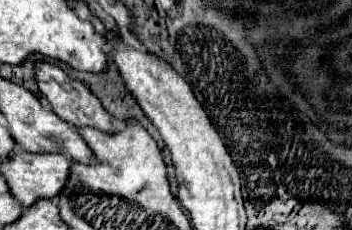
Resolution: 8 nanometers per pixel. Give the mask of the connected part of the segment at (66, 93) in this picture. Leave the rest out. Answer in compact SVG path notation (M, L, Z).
M46 62L36 64L36 82L38 82L40 92L42 92L42 96L44 96L44 102L46 102L62 120L66 120L68 124L72 124L72 126L76 126L76 128L90 126L90 128L96 128L96 130L102 130L102 132L110 132L110 134L116 132L116 128L112 126L112 116L102 108L100 100L98 100L80 80L68 76L62 68L52 66L52 64L46 64Z

